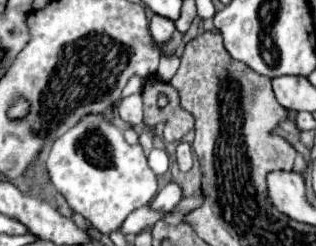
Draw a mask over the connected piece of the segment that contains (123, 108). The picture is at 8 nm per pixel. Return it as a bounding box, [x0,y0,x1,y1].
[118,95,142,127]

